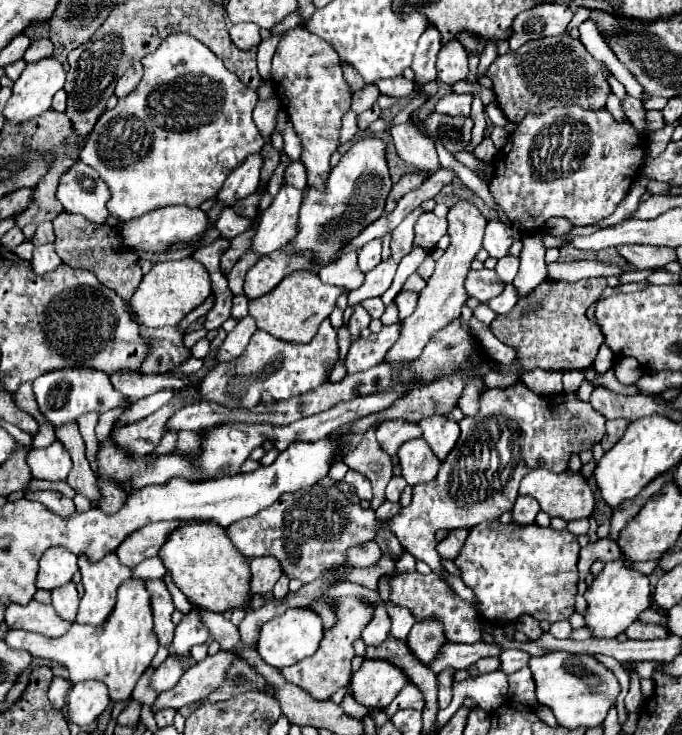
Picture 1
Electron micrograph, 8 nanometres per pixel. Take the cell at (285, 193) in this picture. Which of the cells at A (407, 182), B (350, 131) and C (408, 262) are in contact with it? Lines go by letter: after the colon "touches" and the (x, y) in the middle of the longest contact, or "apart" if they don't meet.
A: apart
B: apart
C: apart

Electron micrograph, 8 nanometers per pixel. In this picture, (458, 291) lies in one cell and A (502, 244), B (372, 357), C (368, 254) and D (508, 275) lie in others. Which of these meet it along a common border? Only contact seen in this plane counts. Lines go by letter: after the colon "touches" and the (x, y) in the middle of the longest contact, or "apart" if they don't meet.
A: touches (483, 234)
B: touches (395, 342)
C: apart
D: apart

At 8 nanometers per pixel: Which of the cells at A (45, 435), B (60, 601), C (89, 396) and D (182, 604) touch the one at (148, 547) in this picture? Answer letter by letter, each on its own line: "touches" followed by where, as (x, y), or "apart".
A: apart
B: apart
C: apart
D: apart

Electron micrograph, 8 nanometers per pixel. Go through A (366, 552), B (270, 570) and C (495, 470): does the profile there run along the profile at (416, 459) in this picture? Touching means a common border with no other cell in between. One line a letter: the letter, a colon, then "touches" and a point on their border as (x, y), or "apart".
A: apart
B: apart
C: touches (432, 479)

